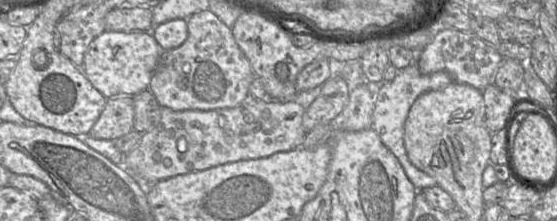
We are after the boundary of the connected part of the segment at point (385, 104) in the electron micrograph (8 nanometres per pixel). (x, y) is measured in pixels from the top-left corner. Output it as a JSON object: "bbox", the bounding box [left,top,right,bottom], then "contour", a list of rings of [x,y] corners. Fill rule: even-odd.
{"bbox":[371,62,453,190],"contour":[[[414,62],[398,70],[393,80],[382,82],[375,89],[375,104],[371,128],[376,131],[383,144],[399,160],[405,174],[417,190],[435,187],[437,183],[431,176],[419,170],[410,162],[404,145],[404,125],[411,106],[420,95],[429,91],[444,89],[451,82],[453,82],[453,79],[448,72],[438,71],[425,75],[420,72],[417,64]]]}

